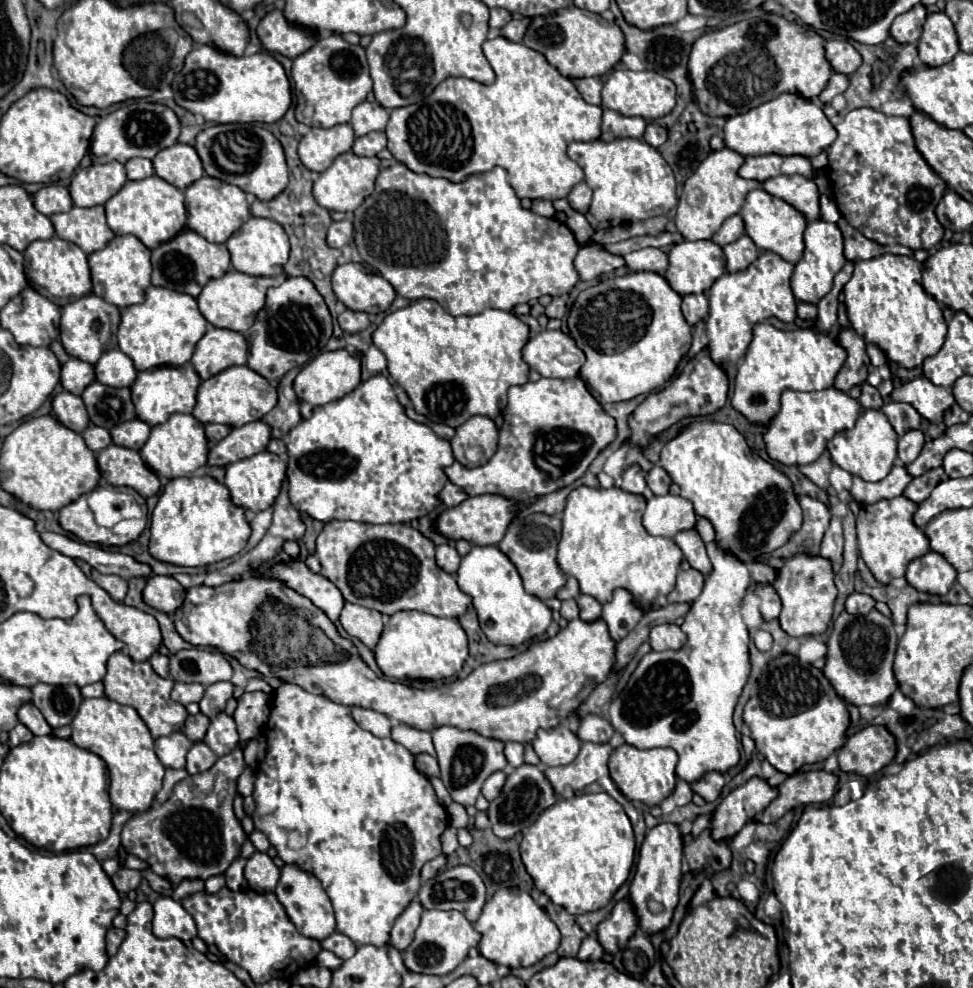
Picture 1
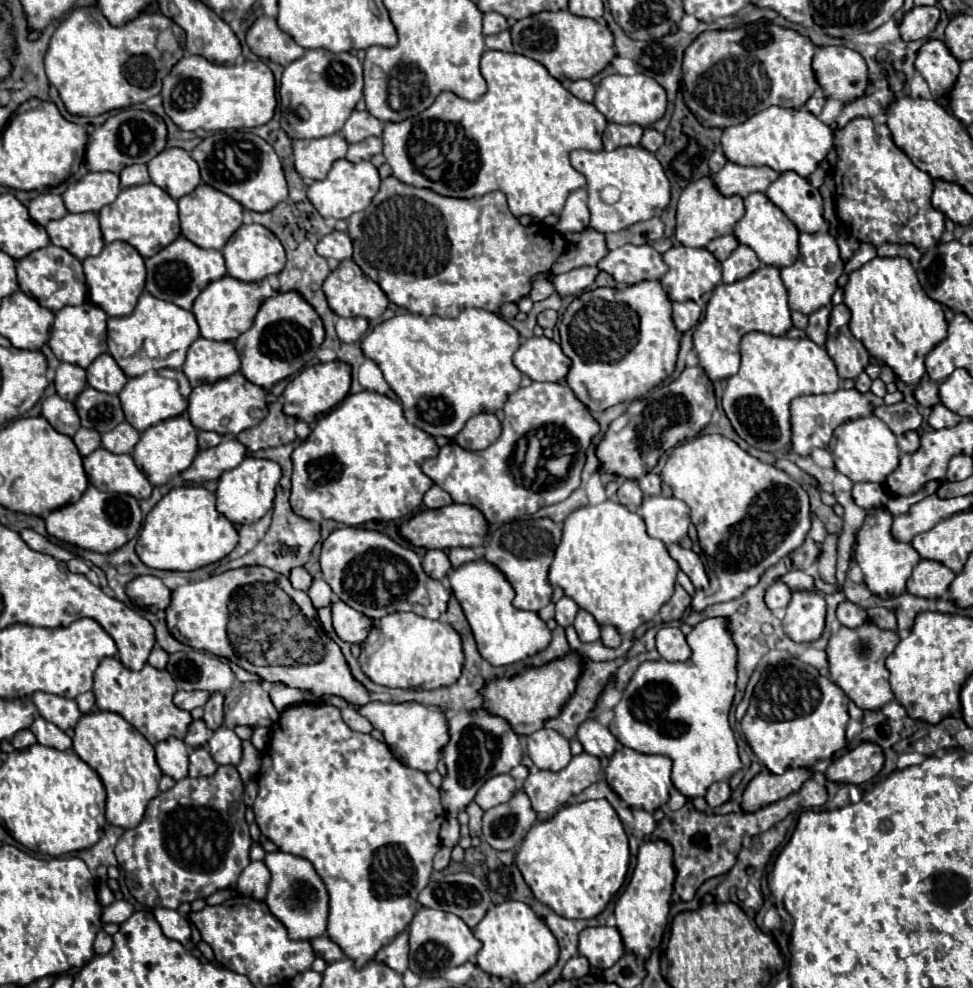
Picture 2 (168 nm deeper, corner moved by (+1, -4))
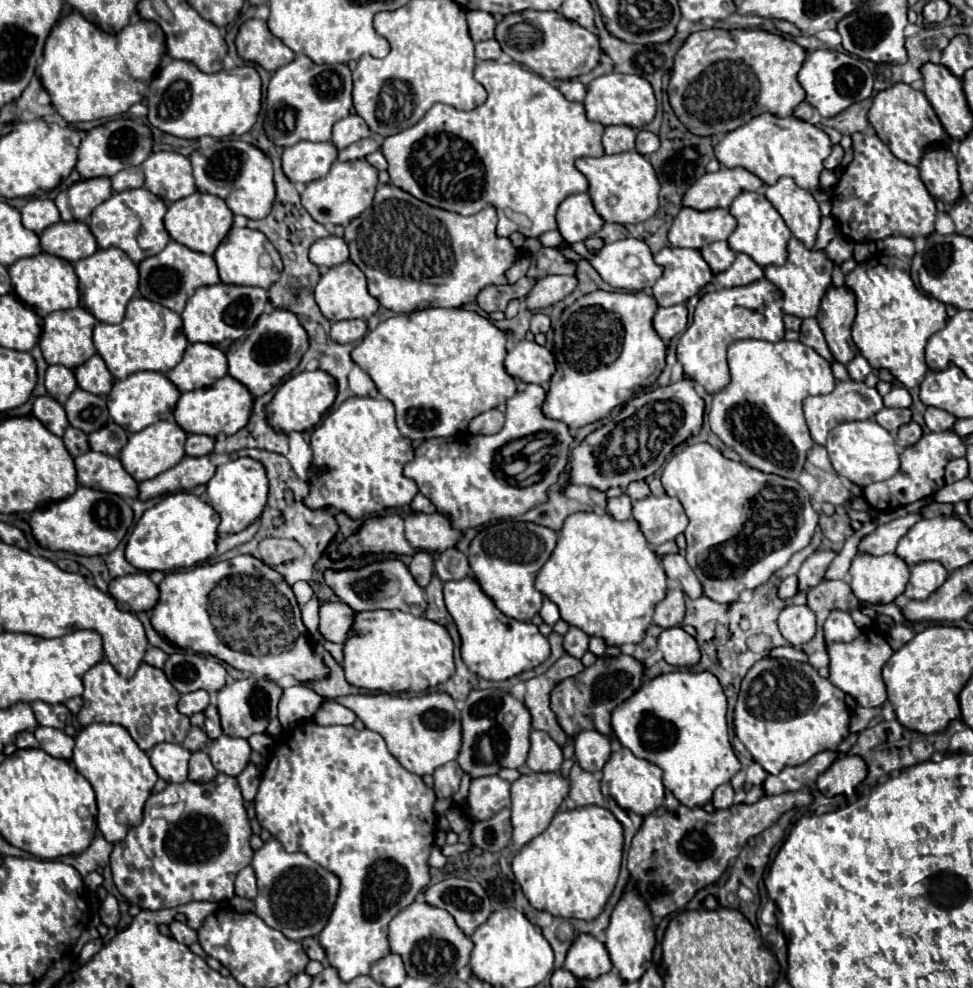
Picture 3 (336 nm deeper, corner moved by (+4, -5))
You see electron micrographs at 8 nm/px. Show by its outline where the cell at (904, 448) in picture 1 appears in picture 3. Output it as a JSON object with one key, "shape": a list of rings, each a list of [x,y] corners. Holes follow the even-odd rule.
{"shape":[[[911,421],[911,423],[903,425],[903,427],[899,427],[897,445],[899,445],[901,449],[903,449],[903,447],[909,447],[909,445],[915,445],[915,443],[919,441],[921,433],[923,433],[923,429],[921,429],[921,427],[919,427],[915,421]]]}

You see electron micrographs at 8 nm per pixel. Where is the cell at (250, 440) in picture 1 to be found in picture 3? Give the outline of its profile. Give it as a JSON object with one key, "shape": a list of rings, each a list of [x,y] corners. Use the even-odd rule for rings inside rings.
{"shape":[[[187,455],[173,469],[157,475],[155,479],[139,483],[139,497],[151,499],[151,497],[165,495],[165,493],[189,491],[197,485],[205,485],[213,477],[215,471],[217,469],[211,463],[209,455],[203,455],[203,457],[189,457]]]}

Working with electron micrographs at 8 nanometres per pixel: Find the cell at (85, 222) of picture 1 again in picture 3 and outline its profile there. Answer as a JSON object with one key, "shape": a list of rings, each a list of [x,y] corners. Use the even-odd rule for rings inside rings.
{"shape":[[[59,221],[41,233],[41,249],[75,263],[93,255],[97,251],[97,241],[87,223]]]}

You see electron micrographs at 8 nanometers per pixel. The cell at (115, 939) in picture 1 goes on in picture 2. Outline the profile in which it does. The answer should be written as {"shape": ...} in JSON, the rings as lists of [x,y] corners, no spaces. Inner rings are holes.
{"shape":[[[100,930],[96,934],[96,940],[94,940],[94,952],[100,956],[100,954],[108,954],[112,948],[112,936],[108,936],[104,930]]]}

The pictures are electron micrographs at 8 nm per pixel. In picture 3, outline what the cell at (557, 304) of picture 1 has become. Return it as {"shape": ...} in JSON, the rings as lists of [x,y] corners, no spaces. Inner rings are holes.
{"shape":[[[535,313],[535,315],[531,317],[531,331],[533,331],[535,335],[537,335],[537,333],[547,333],[549,327],[551,327],[551,323],[549,323],[549,317],[547,317],[545,313]]]}

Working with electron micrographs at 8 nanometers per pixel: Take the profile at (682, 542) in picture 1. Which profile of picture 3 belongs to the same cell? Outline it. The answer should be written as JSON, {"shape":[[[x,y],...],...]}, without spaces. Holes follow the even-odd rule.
{"shape":[[[679,553],[675,555],[663,555],[663,569],[667,573],[669,579],[677,579],[685,591],[685,595],[689,595],[691,599],[697,599],[703,595],[703,587],[695,575],[695,571],[689,567],[687,559]]]}

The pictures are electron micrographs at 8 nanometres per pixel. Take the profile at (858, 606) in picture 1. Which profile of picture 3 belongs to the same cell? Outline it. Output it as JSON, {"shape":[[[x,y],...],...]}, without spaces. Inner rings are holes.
{"shape":[[[831,611],[831,615],[825,621],[825,641],[853,641],[859,635],[859,627],[853,623],[849,611]]]}

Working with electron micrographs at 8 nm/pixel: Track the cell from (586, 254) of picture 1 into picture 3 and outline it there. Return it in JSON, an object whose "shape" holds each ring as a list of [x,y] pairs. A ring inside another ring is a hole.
{"shape":[[[549,275],[537,281],[531,293],[525,299],[527,309],[543,309],[559,303],[567,295],[571,295],[577,287],[575,275]]]}

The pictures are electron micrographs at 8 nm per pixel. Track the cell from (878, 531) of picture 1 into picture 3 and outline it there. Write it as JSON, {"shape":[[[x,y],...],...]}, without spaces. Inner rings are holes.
{"shape":[[[857,553],[851,569],[849,569],[853,583],[851,589],[857,595],[857,599],[861,603],[869,603],[869,605],[877,605],[877,603],[893,603],[899,595],[903,595],[905,585],[909,581],[909,565],[895,553],[887,553],[887,555],[869,555],[869,553]]]}

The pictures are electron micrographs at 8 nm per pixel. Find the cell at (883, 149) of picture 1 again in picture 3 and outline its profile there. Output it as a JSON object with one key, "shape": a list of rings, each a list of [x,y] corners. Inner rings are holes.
{"shape":[[[853,133],[853,161],[843,169],[839,183],[837,183],[837,197],[833,197],[833,217],[837,217],[843,225],[843,233],[853,239],[853,241],[863,241],[863,239],[885,239],[889,235],[897,237],[909,237],[909,239],[917,239],[917,237],[927,237],[929,233],[935,231],[935,217],[937,217],[937,209],[935,209],[935,201],[929,195],[929,191],[925,189],[921,177],[919,177],[919,169],[913,165],[903,163],[901,159],[897,159],[891,149],[877,137],[877,135],[863,135],[863,133]]]}

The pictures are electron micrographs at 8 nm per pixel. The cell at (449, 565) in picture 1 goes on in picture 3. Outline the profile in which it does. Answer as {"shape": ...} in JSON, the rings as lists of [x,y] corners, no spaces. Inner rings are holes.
{"shape":[[[419,551],[413,555],[413,561],[409,565],[409,571],[413,573],[415,581],[421,587],[427,587],[433,577],[433,557],[427,551]]]}

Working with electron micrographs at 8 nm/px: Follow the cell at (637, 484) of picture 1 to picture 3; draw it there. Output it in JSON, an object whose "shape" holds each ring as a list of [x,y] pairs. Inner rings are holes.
{"shape":[[[627,493],[615,497],[615,499],[609,499],[607,501],[607,513],[611,513],[615,519],[619,521],[625,521],[625,519],[631,519],[631,497]]]}

